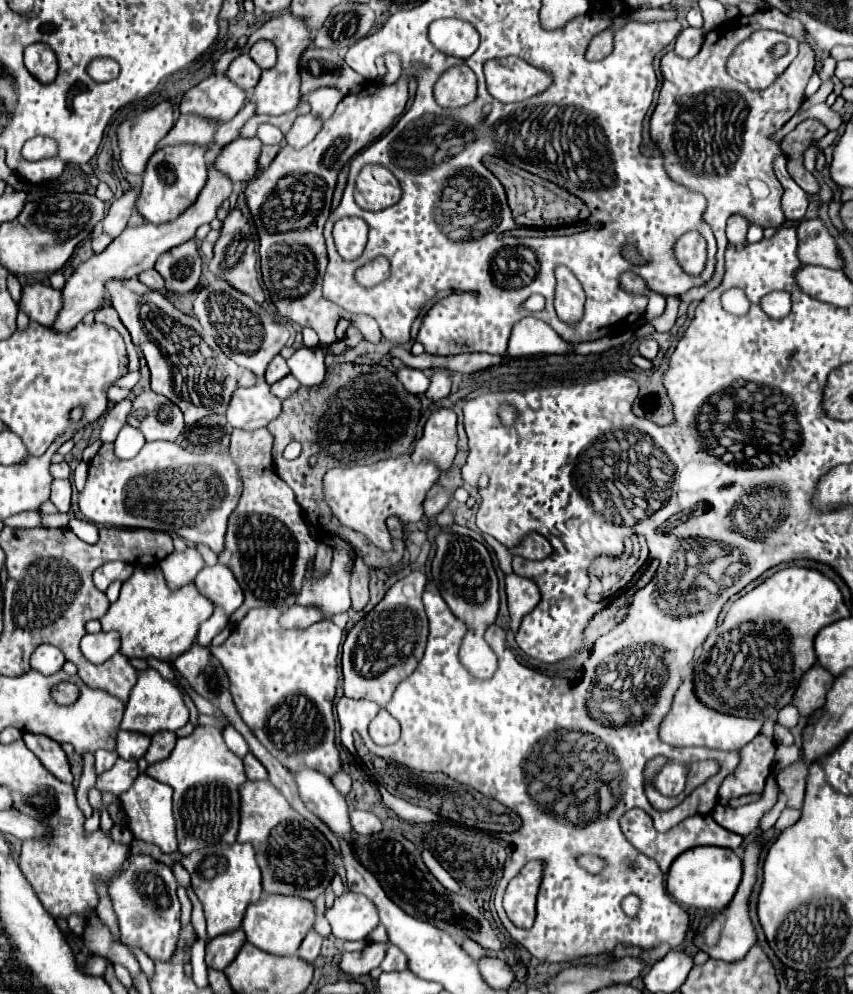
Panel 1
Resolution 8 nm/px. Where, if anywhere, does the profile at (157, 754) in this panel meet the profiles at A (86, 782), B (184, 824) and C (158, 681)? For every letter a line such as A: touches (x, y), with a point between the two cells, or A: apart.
A: apart
B: touches (166, 756)
C: touches (162, 730)

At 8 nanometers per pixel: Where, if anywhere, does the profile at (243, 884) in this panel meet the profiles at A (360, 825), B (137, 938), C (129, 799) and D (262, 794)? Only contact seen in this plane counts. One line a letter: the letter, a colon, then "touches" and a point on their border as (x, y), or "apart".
A: apart
B: touches (152, 857)
C: touches (157, 846)
D: touches (256, 861)

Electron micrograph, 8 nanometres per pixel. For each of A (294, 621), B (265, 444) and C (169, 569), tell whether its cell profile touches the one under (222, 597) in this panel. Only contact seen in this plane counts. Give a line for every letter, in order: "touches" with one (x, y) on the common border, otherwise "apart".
A: apart
B: touches (236, 581)
C: touches (197, 573)

